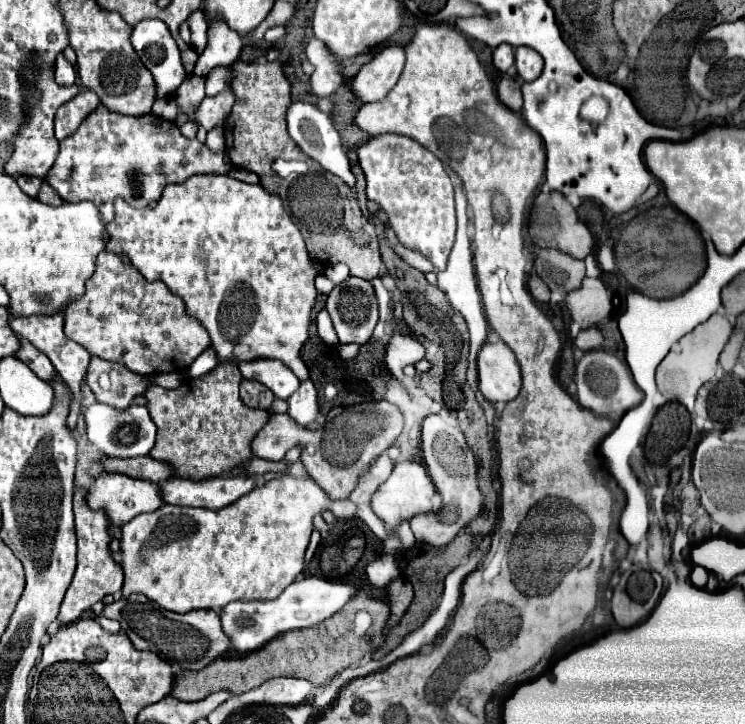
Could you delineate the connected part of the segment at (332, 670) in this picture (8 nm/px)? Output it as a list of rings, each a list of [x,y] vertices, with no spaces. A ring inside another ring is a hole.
[[[358,589],[358,593],[346,603],[342,611],[334,613],[332,617],[324,619],[318,625],[288,631],[278,639],[272,639],[270,643],[266,643],[262,649],[252,651],[248,655],[220,657],[216,661],[210,661],[204,669],[176,673],[170,695],[180,701],[200,701],[218,689],[230,689],[232,693],[240,695],[274,677],[300,677],[300,679],[308,679],[314,685],[322,685],[330,677],[340,673],[344,667],[358,663],[370,651],[370,641],[374,637],[378,639],[382,637],[382,627],[388,615],[390,615],[390,607],[384,601],[372,599],[366,595],[364,589]],[[362,613],[366,617],[364,623],[360,623]],[[358,627],[366,627],[366,631],[364,629],[360,631]]]

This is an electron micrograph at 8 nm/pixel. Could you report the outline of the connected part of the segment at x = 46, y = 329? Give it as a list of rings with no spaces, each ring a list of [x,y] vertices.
[[[62,313],[58,315],[40,315],[40,317],[14,317],[10,327],[16,335],[22,335],[26,337],[30,343],[34,343],[34,347],[38,347],[54,365],[56,373],[60,375],[60,379],[66,383],[66,387],[70,389],[70,395],[72,395],[72,405],[70,405],[70,415],[68,415],[68,427],[74,429],[76,427],[76,419],[80,415],[80,403],[82,403],[82,391],[80,391],[80,385],[86,377],[86,371],[88,371],[88,365],[90,365],[90,353],[86,353],[84,347],[80,347],[78,343],[70,341],[64,331],[62,331],[62,325],[64,325],[64,317]]]

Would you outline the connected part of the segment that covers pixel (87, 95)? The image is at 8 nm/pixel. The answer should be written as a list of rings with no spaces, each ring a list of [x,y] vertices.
[[[80,91],[76,97],[66,101],[64,105],[58,107],[56,119],[54,119],[54,129],[56,133],[68,133],[72,135],[76,127],[100,105],[100,99],[94,91]]]

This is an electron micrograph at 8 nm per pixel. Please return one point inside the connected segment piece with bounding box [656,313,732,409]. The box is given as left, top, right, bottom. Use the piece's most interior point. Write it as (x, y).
(691, 362)

